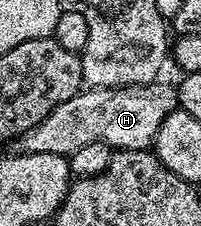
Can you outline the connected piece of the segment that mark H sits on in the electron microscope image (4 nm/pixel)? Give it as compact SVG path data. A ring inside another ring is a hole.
M153 82L136 84L132 88L90 88L85 87L76 96L62 102L46 115L40 125L34 126L18 140L19 151L41 152L42 154L58 154L68 158L74 150L85 148L88 144L103 144L113 150L148 150L155 145L158 130L170 113L177 111L176 94L173 85Z

